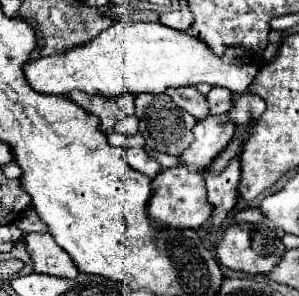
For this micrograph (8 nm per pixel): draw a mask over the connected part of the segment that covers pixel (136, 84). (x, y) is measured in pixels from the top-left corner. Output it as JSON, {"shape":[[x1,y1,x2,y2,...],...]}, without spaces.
{"shape":[[118,21,82,47,26,63,24,75,38,93,68,97,70,91,78,89,90,95,120,97,126,89,132,93,164,93,170,87,198,83,220,85,232,93,242,93,248,89,258,69,260,63,250,59,246,51,238,55,238,49,230,47,226,55,218,57,202,43,202,39,186,31,174,31,162,23]]}

